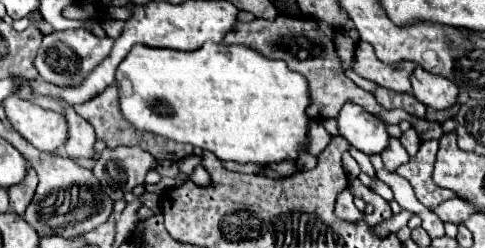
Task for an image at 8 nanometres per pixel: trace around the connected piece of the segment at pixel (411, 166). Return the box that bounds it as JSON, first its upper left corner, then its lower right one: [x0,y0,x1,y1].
[398,140,452,208]

